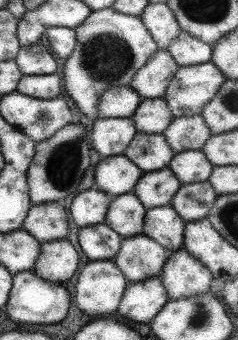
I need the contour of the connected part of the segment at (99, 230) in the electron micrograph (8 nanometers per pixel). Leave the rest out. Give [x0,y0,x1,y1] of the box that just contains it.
[78,222,122,260]

